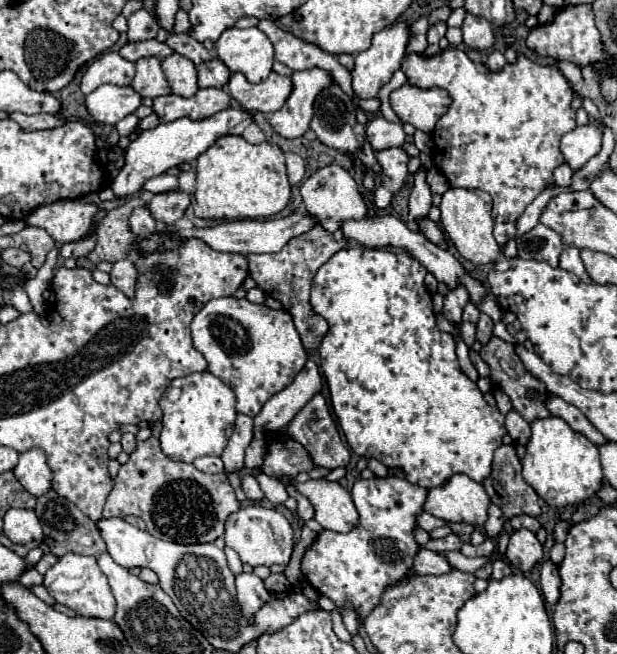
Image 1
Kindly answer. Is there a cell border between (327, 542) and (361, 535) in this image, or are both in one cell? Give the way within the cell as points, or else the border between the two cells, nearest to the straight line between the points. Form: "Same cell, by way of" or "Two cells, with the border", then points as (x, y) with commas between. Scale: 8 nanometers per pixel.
Same cell, by way of (343, 540)

